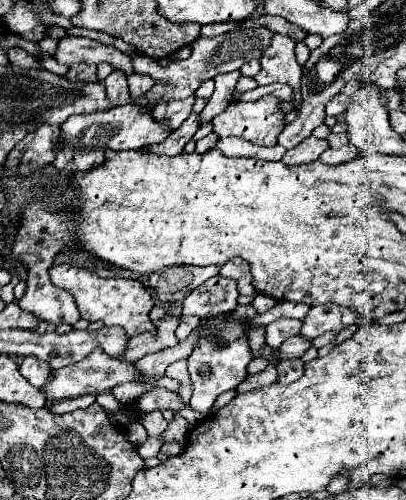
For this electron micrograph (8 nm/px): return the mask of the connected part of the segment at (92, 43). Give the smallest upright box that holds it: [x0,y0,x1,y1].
[55,36,133,74]

